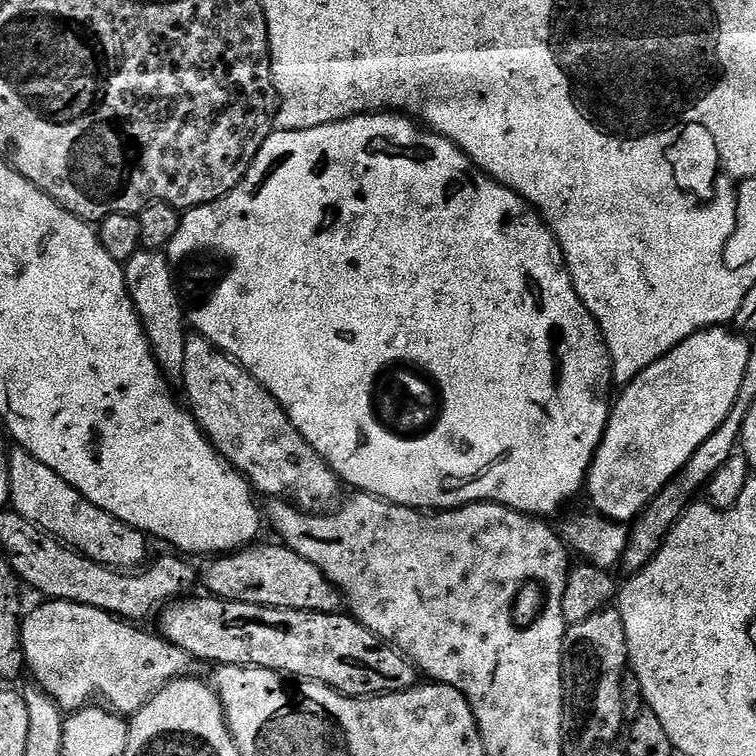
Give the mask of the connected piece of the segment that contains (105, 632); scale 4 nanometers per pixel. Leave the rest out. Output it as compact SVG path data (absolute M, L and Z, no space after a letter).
M69 600L40 603L44 604L22 620L24 662L40 683L39 691L52 697L65 713L100 701L117 714L135 714L154 693L185 675L186 653L155 631L143 632L143 627L94 606Z

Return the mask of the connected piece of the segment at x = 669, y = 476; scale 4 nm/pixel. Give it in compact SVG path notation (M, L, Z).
M731 327L704 328L690 334L686 342L674 346L658 362L646 366L638 378L623 389L620 401L611 405L608 425L602 442L592 459L586 481L586 496L592 499L597 513L607 520L632 522L648 507L653 498L683 470L686 462L726 422L738 390L742 390L742 377L746 375L746 362L750 358L750 343Z

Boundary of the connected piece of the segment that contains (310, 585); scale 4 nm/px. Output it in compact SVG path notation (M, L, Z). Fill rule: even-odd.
M257 543L255 546L241 548L238 552L221 554L209 559L202 568L202 584L209 593L222 600L250 602L254 606L274 606L307 612L340 612L342 597L314 562L306 562L294 550L285 548L283 543Z

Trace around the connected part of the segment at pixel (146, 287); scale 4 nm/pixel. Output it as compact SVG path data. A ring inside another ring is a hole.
M141 250L124 265L124 277L130 298L134 302L136 312L144 327L146 338L150 342L152 352L160 363L161 372L169 381L181 379L186 362L186 342L189 333L186 328L186 313L180 298L178 285L174 275L174 265L163 251Z

